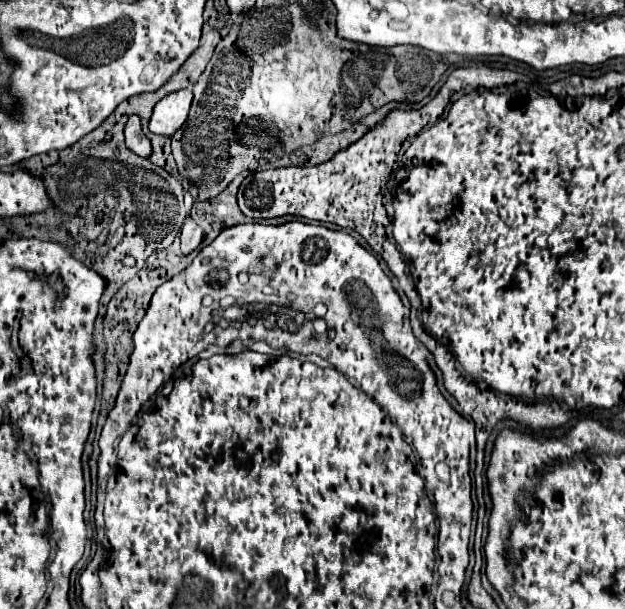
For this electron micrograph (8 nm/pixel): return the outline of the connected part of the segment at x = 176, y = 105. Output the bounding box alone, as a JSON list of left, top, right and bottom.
[148,89,192,137]

